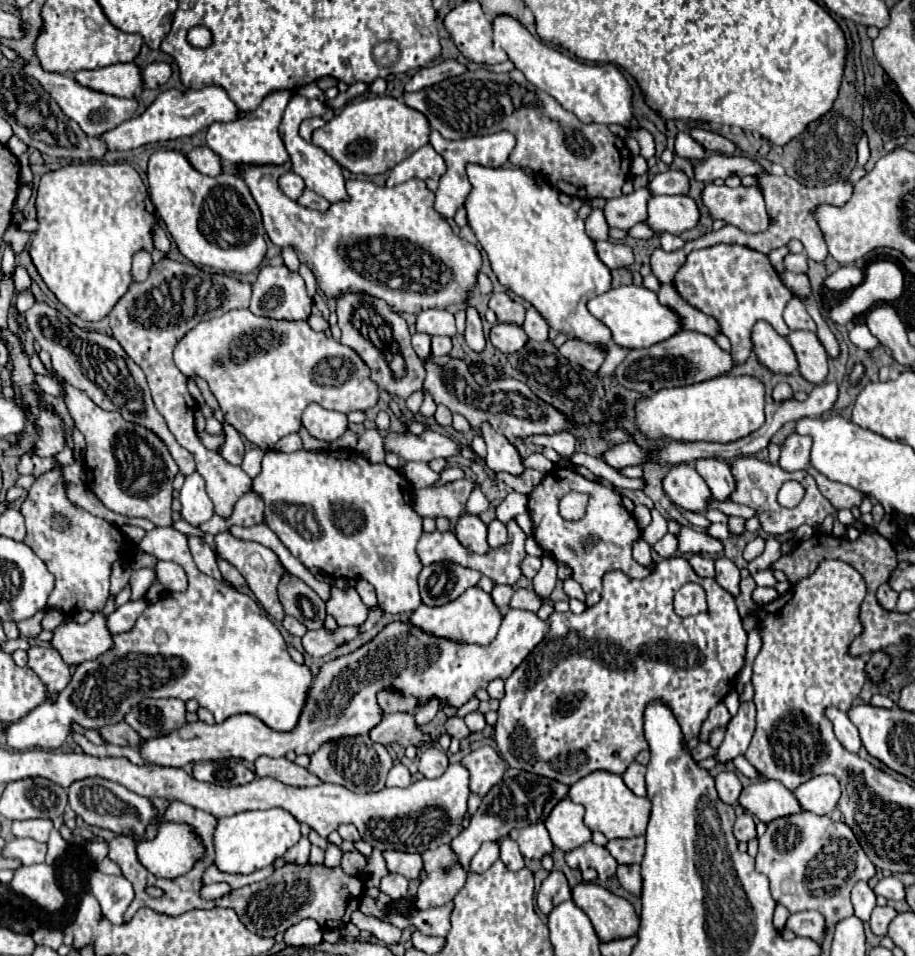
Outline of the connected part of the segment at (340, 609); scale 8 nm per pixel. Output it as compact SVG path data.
M332 588L330 598L326 600L326 612L340 624L340 626L362 626L368 618L368 606L360 600L354 588Z

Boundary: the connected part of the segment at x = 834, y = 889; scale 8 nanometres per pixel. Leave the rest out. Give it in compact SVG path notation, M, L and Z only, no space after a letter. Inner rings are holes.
M800 812L772 820L758 842L756 868L768 876L772 898L792 914L818 910L824 914L828 928L854 914L850 902L850 890L854 884L876 876L876 866L860 848L854 832L846 822L832 822L830 816Z

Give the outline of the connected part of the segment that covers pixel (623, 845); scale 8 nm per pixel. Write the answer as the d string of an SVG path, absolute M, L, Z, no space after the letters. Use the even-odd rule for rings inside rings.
M644 836L628 840L610 840L608 852L616 858L618 864L638 864L644 856Z

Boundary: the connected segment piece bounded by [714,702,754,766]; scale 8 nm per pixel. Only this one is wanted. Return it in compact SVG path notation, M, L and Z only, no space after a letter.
M740 702L740 710L732 720L726 724L726 736L722 744L714 750L714 760L718 764L728 764L736 756L742 756L750 744L754 734L754 704Z

